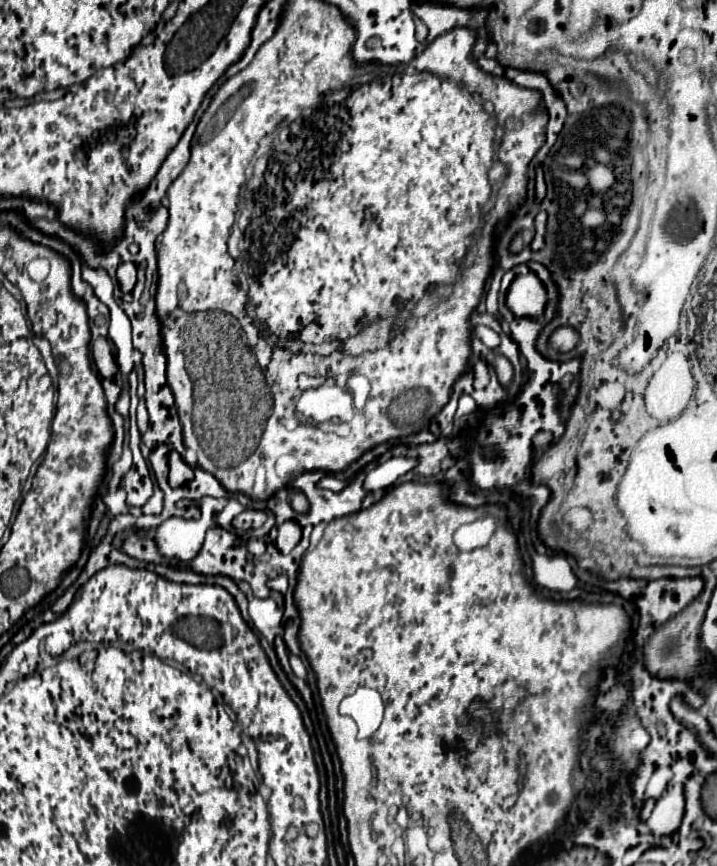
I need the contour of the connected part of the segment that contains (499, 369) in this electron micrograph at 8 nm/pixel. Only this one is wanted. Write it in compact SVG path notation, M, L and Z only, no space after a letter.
M497 355L495 359L493 359L493 369L495 369L495 373L497 373L497 379L499 379L499 383L501 385L509 385L511 383L511 379L513 379L513 367L511 367L511 363L509 363L509 359L507 357L503 357L503 355Z

